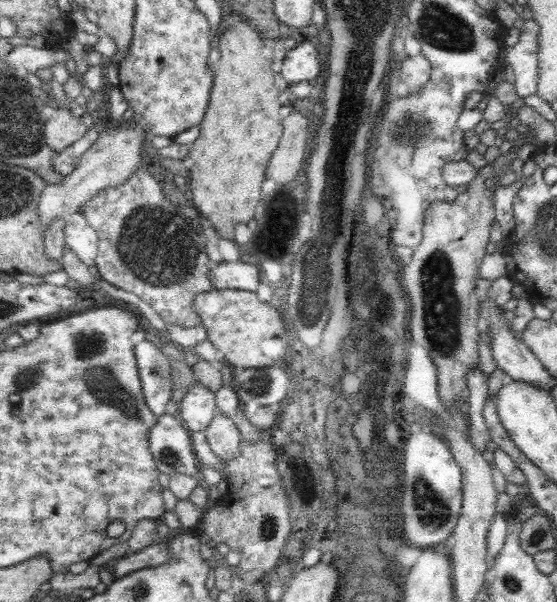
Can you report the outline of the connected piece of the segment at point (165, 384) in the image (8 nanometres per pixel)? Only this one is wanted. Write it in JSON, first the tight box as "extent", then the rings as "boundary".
{"extent":[133,339,172,417],"boundary":[[[146,339],[133,347],[145,404],[157,417],[166,413],[172,397],[171,364],[159,348]]]}

